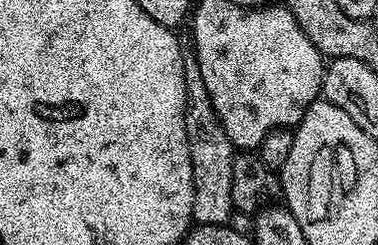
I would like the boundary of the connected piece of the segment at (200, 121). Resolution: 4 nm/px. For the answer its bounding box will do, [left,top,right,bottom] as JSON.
[183,56,237,226]

